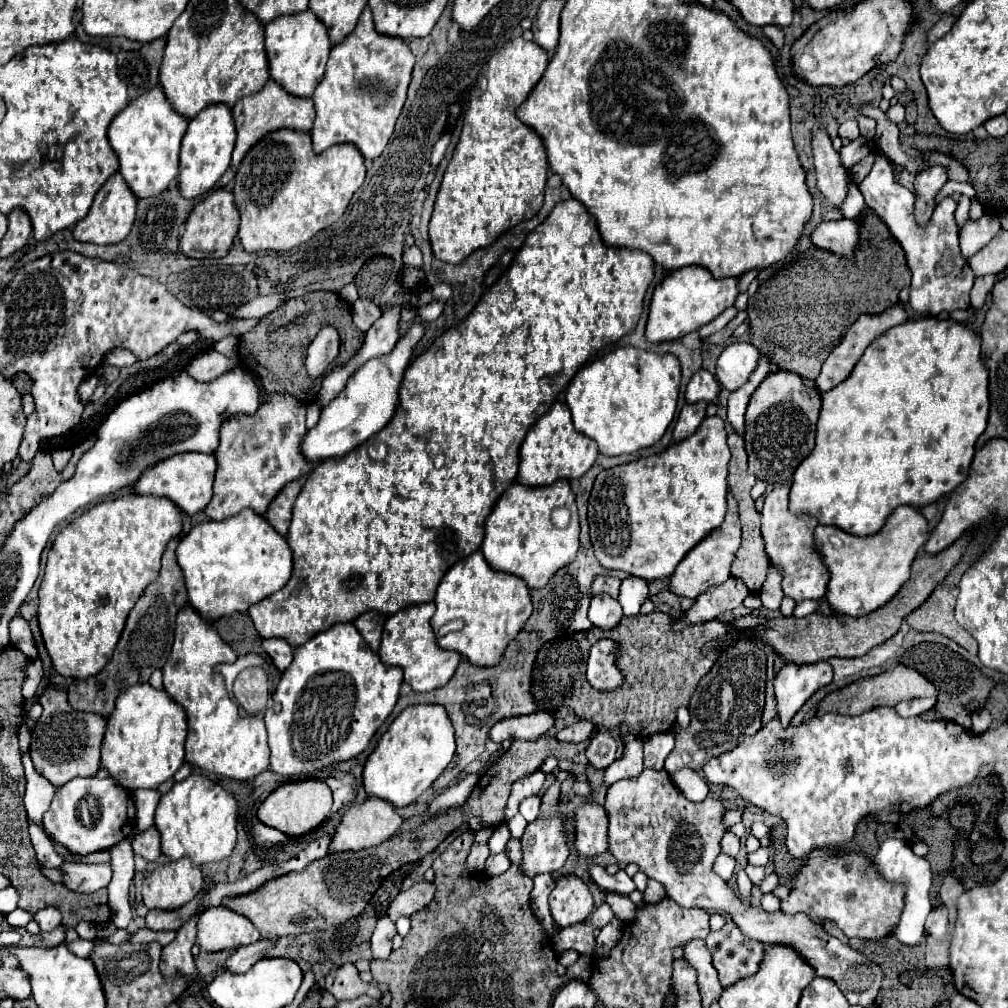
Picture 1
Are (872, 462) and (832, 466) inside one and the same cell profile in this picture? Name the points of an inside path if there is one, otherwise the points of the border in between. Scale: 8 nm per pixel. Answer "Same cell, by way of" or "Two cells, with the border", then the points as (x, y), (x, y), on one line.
Same cell, by way of (843, 473)

